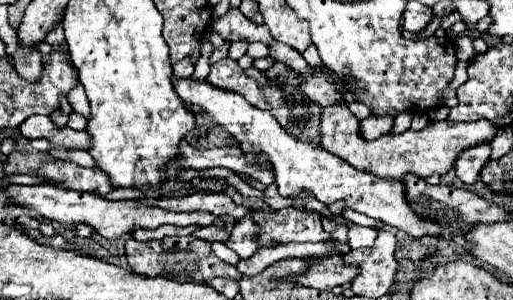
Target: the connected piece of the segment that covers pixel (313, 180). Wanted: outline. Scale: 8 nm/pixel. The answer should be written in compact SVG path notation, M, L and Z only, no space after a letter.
M180 79L174 85L176 93L186 105L200 105L216 123L224 125L228 133L238 139L240 149L250 157L256 159L258 155L266 155L274 165L276 185L282 197L290 197L302 191L308 191L322 203L344 201L346 207L364 213L372 219L378 219L390 227L402 229L412 239L422 239L426 235L440 237L442 229L418 213L414 213L406 201L406 187L402 181L386 181L382 177L374 177L372 173L360 173L350 163L342 161L340 157L328 153L322 147L312 147L294 139L288 131L284 131L278 121L272 117L270 111L256 109L242 95L230 93L224 89L216 89L210 83L196 83L192 79Z

